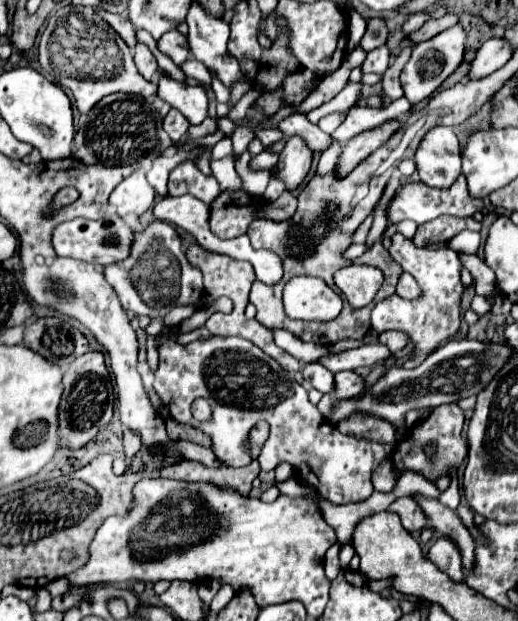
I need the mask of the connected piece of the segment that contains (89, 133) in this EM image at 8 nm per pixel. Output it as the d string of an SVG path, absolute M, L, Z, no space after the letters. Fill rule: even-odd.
M114 93L102 97L102 101L98 101L86 115L86 123L76 133L74 143L76 149L72 157L76 157L86 165L102 163L106 167L130 165L148 155L156 157L168 147L176 145L162 129L162 117L154 109L154 105L140 95L128 95L128 93Z

